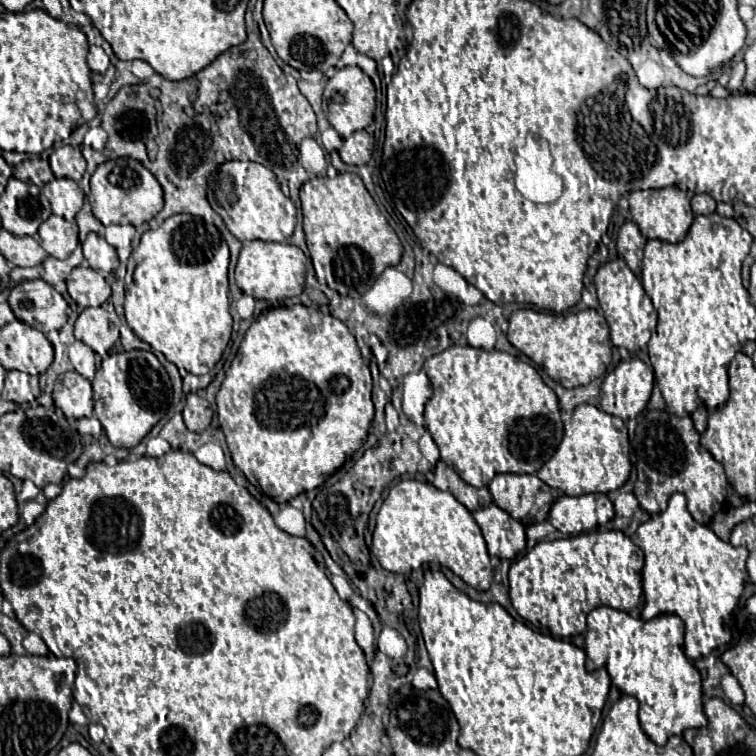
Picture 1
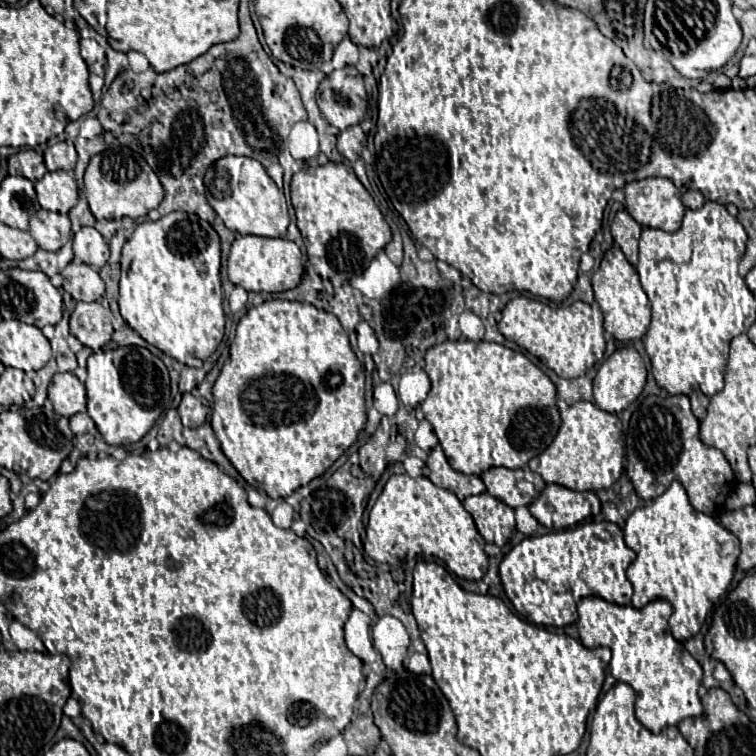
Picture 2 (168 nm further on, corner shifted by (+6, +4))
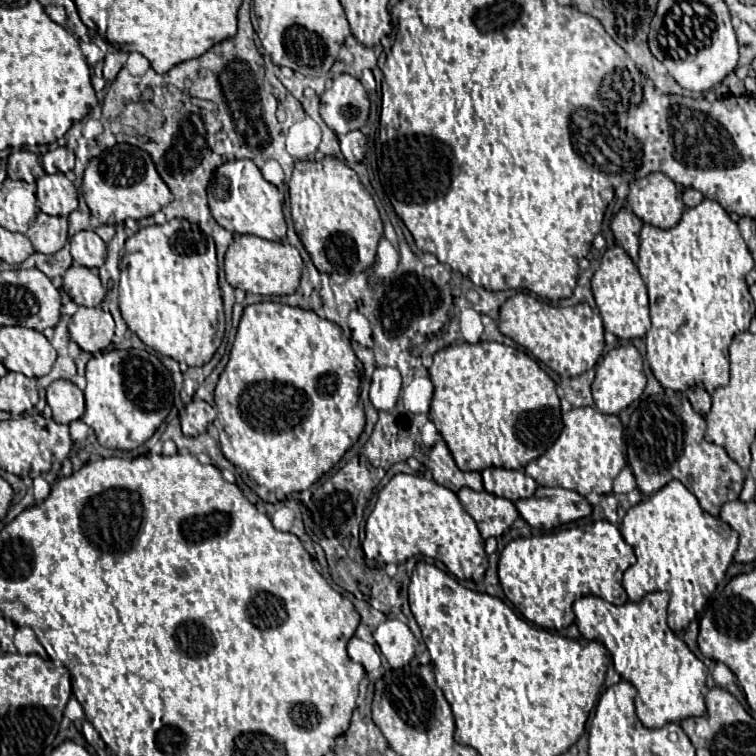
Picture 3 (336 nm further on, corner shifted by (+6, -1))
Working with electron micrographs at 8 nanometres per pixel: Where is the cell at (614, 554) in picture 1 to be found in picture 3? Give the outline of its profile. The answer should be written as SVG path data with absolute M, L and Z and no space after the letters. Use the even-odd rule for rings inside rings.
M598 520L590 524L590 530L582 530L580 526L564 528L556 534L544 534L544 536L528 536L528 538L516 538L512 540L500 554L498 562L498 576L502 590L506 598L520 610L520 614L546 630L562 630L568 628L574 622L574 612L572 604L574 600L582 596L600 596L616 606L626 604L628 596L626 590L622 588L622 574L628 566L636 562L632 546L622 538L620 530L610 524L608 520Z

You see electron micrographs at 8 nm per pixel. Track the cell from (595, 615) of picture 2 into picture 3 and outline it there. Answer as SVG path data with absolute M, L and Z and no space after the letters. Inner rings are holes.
M650 592L640 602L614 606L598 596L582 596L574 602L578 630L584 638L602 642L616 664L616 672L638 690L636 714L646 728L662 728L690 716L706 714L704 686L706 666L690 652L666 624L666 592Z

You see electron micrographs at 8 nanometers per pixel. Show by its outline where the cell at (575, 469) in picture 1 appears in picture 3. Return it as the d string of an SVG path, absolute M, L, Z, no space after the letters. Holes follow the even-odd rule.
M572 408L564 412L564 430L558 439L534 462L542 470L542 486L560 486L576 490L586 496L588 492L610 494L612 482L626 466L624 428L618 416L602 414L596 408Z

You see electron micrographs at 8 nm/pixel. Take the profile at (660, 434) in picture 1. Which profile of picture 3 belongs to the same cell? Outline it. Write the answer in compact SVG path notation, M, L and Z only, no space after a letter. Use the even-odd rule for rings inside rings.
M662 392L644 398L632 412L626 428L628 464L636 476L638 488L648 496L658 492L670 480L680 480L712 516L720 514L722 504L738 500L746 472L722 446L706 442L704 432L704 416L694 412L682 392Z

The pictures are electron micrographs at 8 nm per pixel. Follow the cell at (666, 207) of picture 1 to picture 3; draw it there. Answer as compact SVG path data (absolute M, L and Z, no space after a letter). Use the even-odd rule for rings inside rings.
M652 172L646 178L634 180L630 184L628 204L642 222L664 230L676 226L684 212L682 192L662 172Z

